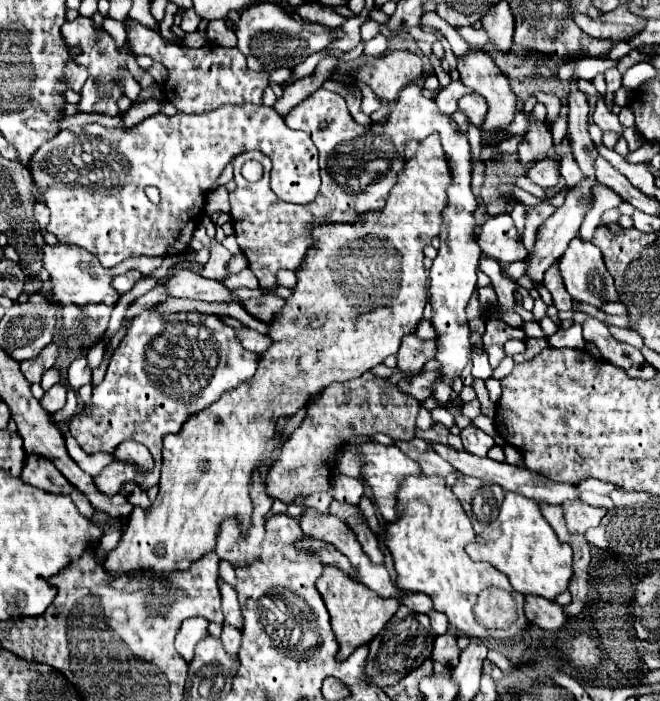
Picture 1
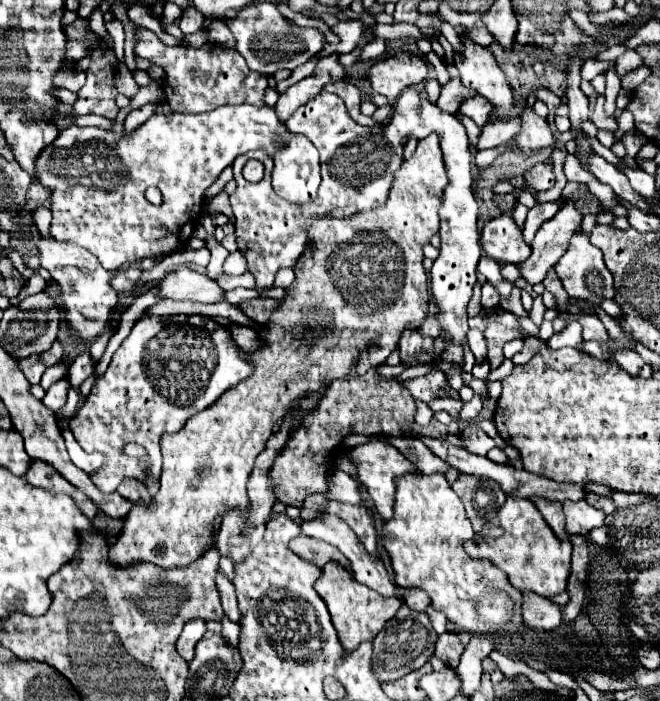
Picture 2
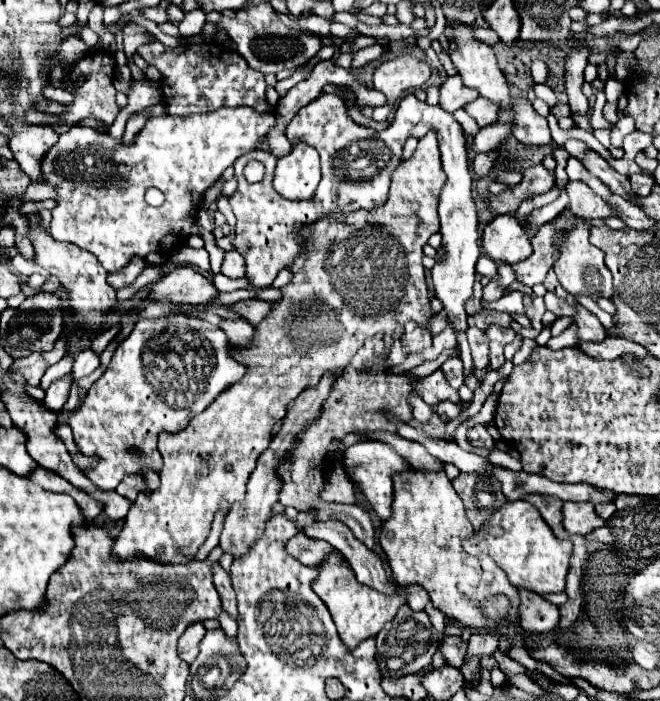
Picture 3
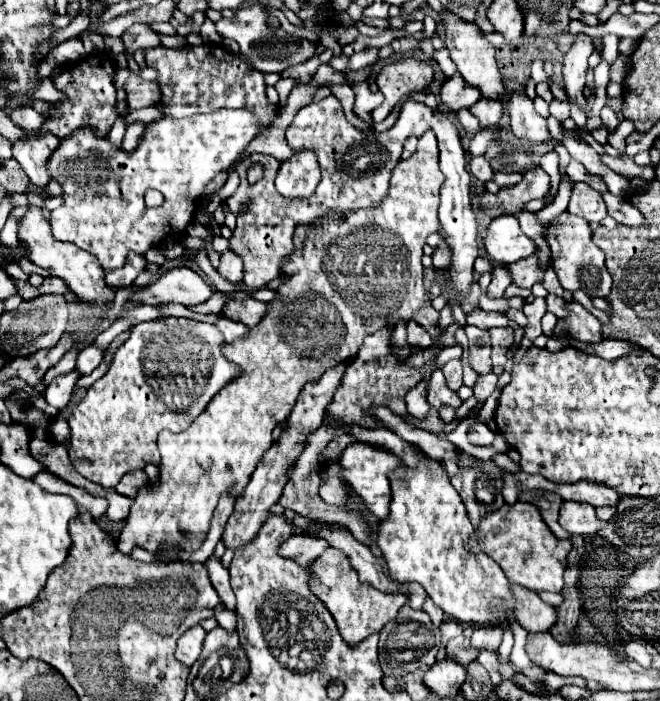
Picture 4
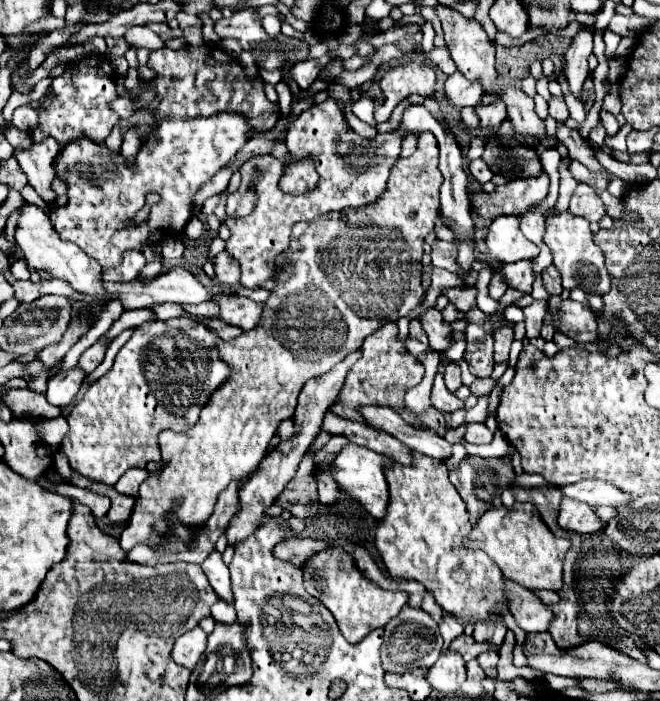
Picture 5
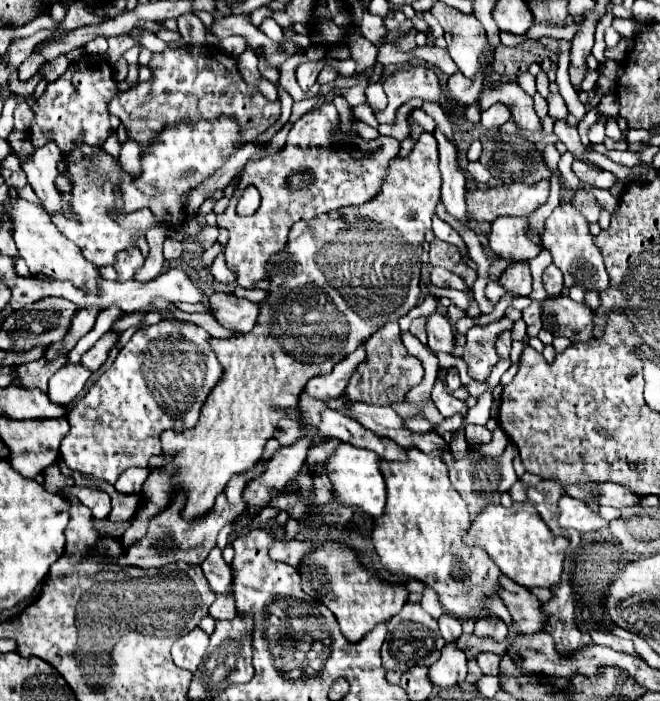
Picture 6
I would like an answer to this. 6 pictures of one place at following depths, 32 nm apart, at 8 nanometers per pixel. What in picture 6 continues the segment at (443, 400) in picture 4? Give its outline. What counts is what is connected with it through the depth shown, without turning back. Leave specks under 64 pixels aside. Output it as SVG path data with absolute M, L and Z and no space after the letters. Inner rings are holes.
M440 382L434 384L434 390L432 390L432 402L436 404L436 408L440 410L440 414L442 414L444 418L454 416L456 412L466 414L466 410L468 410L468 406L466 406L462 400L454 398L452 394L448 394L448 392L442 388Z

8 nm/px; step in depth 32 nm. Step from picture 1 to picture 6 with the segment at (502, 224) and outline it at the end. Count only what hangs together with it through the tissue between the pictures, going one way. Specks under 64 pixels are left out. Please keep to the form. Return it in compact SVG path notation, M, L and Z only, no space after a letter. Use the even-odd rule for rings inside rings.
M500 218L492 222L492 232L488 236L494 256L512 260L532 260L540 254L542 244L528 236L526 218Z

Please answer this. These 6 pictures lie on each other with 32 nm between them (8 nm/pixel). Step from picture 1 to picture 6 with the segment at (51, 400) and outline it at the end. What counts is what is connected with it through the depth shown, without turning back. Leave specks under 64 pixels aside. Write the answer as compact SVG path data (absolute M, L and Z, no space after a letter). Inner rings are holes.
M66 362L52 378L50 378L50 388L48 388L48 396L52 402L68 406L74 402L74 398L84 390L84 386L88 384L92 372L88 368L84 368L80 362L72 364Z

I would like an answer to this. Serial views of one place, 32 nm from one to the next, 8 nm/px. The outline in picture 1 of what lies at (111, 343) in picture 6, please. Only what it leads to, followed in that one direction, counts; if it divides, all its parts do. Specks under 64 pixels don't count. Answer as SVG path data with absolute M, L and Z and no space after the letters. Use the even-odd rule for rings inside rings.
M82 354L68 368L68 384L72 390L78 390L82 384L90 382L90 378L92 378L92 370L88 366L88 358Z

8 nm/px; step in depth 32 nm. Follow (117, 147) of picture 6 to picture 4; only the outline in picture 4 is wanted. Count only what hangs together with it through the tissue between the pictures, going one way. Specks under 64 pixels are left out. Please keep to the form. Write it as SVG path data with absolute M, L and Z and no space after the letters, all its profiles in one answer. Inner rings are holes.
M119 116L113 124L107 137L113 145L121 147L125 130L126 126L124 123L124 117Z

